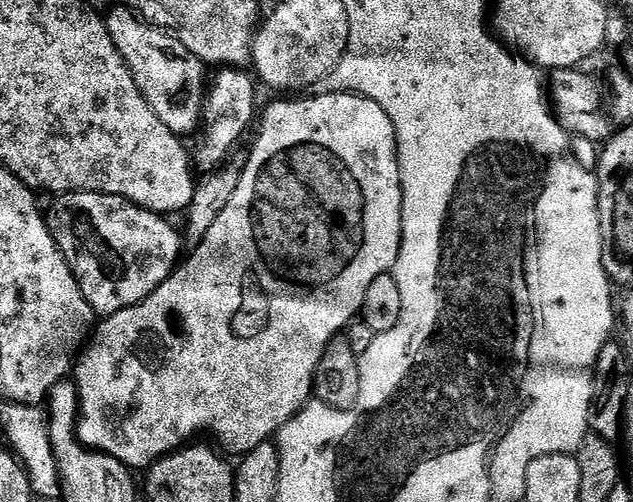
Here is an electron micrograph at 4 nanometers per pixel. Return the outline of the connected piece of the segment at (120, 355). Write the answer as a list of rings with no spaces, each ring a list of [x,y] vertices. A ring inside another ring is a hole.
[[[326,94],[316,98],[310,96],[295,96],[292,98],[295,98],[292,102],[275,102],[264,114],[262,111],[261,122],[263,118],[263,127],[259,130],[259,136],[255,140],[255,147],[251,150],[251,159],[248,160],[247,167],[245,165],[242,167],[237,192],[233,192],[233,200],[229,200],[229,204],[225,204],[225,208],[221,208],[221,216],[217,216],[213,228],[209,228],[209,232],[205,232],[205,240],[201,240],[201,244],[190,251],[191,259],[188,262],[186,259],[174,274],[167,277],[165,284],[161,284],[161,288],[157,288],[145,300],[141,300],[137,305],[125,308],[116,314],[106,315],[96,325],[89,339],[89,345],[80,353],[73,367],[73,381],[75,389],[79,392],[79,425],[77,433],[80,442],[88,450],[101,450],[103,453],[121,460],[129,468],[136,468],[135,466],[150,468],[160,458],[165,457],[166,454],[181,450],[192,440],[198,439],[195,438],[198,434],[216,434],[223,441],[224,447],[222,446],[222,449],[224,451],[232,450],[236,456],[248,454],[261,443],[272,441],[278,435],[279,430],[289,424],[291,418],[304,410],[307,403],[312,401],[315,389],[315,374],[319,370],[323,357],[331,343],[336,341],[360,317],[369,288],[382,274],[389,274],[394,271],[401,252],[401,244],[403,243],[403,189],[401,188],[401,176],[399,175],[399,145],[395,139],[393,120],[387,115],[385,108],[381,108],[381,104],[363,98],[360,94]]]

